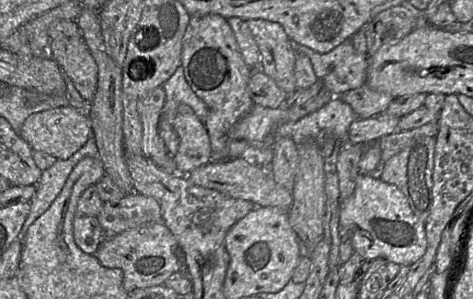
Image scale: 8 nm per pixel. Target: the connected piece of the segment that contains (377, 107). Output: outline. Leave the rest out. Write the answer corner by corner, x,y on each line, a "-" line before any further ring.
361,85
335,98
339,98
347,103
358,119
384,114
388,105
394,99
391,95
373,90
366,85

